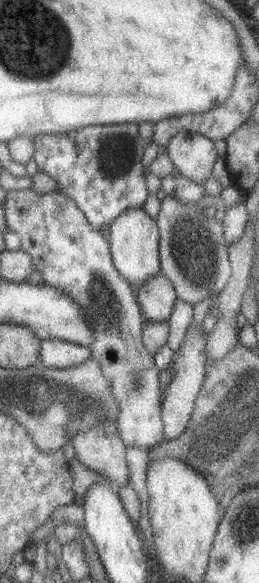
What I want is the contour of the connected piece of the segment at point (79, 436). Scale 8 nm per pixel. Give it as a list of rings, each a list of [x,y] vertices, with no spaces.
[[[115,422],[97,423],[87,431],[80,431],[70,438],[74,457],[103,476],[116,489],[128,484],[124,444],[118,436]]]

